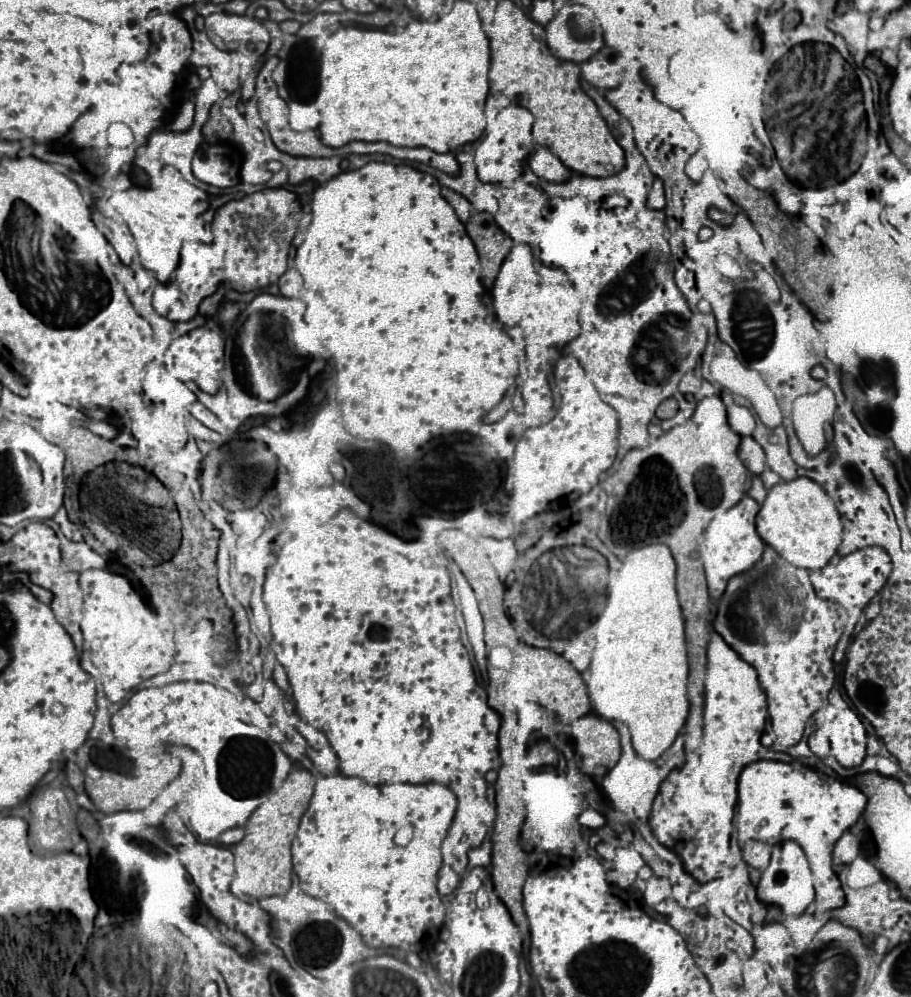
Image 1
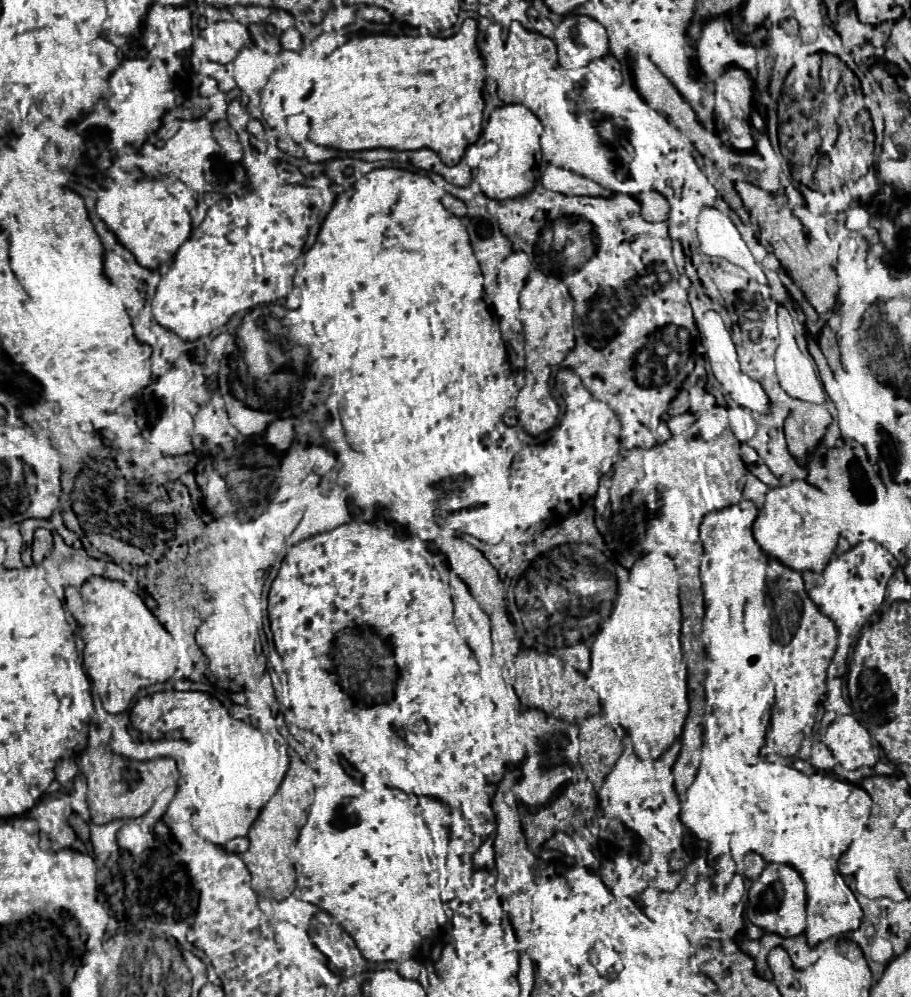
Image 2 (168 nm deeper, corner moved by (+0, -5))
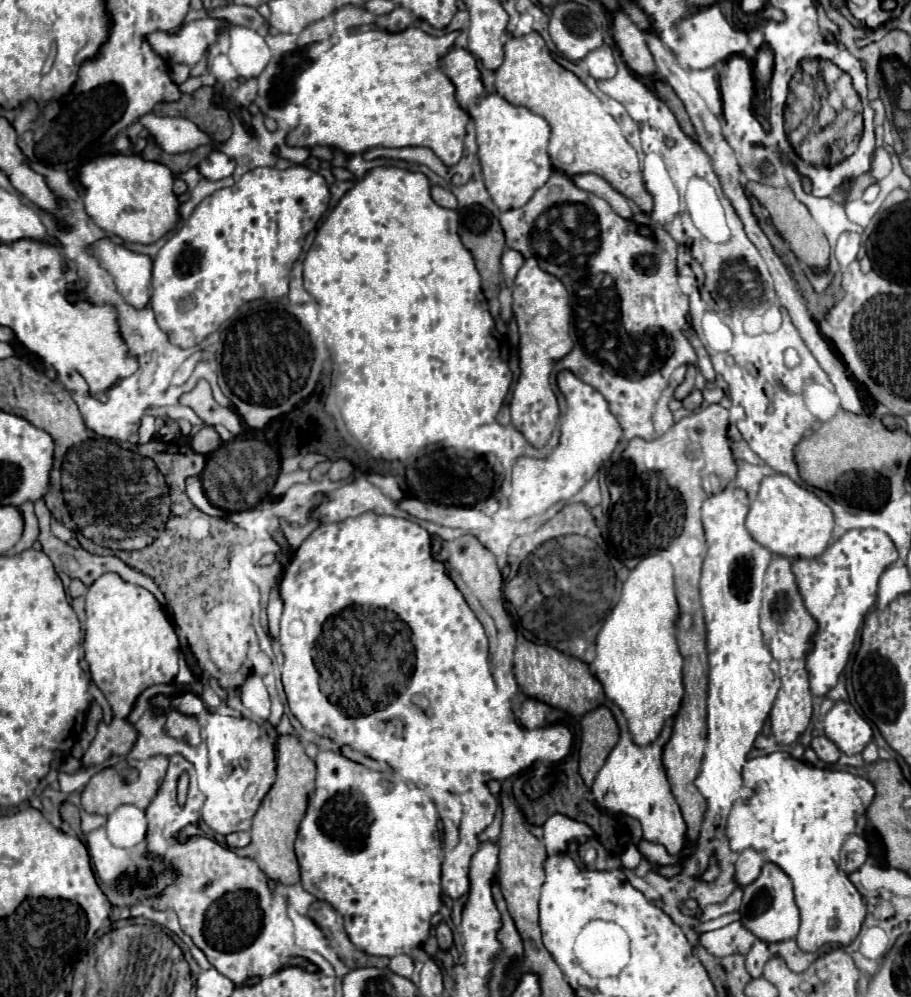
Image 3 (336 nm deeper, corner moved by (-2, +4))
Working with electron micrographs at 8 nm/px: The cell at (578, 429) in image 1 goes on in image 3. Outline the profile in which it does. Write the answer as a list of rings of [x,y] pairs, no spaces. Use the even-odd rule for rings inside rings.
[[[560,371],[557,376],[557,386],[566,401],[566,410],[562,414],[562,435],[560,443],[548,459],[532,459],[522,457],[514,465],[512,473],[512,511],[518,517],[532,517],[544,513],[556,503],[568,501],[576,495],[582,485],[596,475],[600,465],[610,459],[616,449],[622,431],[616,423],[616,417],[608,411],[606,399],[584,381],[576,379],[570,371]]]

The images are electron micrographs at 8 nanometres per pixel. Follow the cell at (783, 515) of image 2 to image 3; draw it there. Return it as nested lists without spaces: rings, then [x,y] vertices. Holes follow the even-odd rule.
[[[774,473],[762,479],[756,501],[746,515],[746,529],[768,551],[788,559],[812,559],[818,557],[830,541],[834,527],[834,515],[812,491],[796,485],[786,475]]]

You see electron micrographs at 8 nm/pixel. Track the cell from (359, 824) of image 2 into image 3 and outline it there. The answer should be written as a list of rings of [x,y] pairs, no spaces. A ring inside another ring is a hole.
[[[320,751],[316,757],[316,789],[310,795],[308,811],[300,823],[300,831],[298,831],[298,839],[296,839],[296,855],[298,855],[298,863],[300,863],[304,889],[322,901],[328,901],[342,915],[344,929],[346,929],[350,941],[354,943],[354,947],[368,955],[396,957],[402,953],[410,953],[414,947],[420,947],[430,937],[430,919],[440,911],[440,865],[444,861],[444,855],[442,855],[440,835],[436,829],[438,813],[436,813],[436,807],[430,801],[430,797],[426,793],[422,793],[420,789],[416,789],[414,785],[408,785],[402,781],[390,781],[390,783],[380,783],[380,781],[390,781],[390,779],[378,771],[372,771],[360,763],[346,759],[340,753]]]

